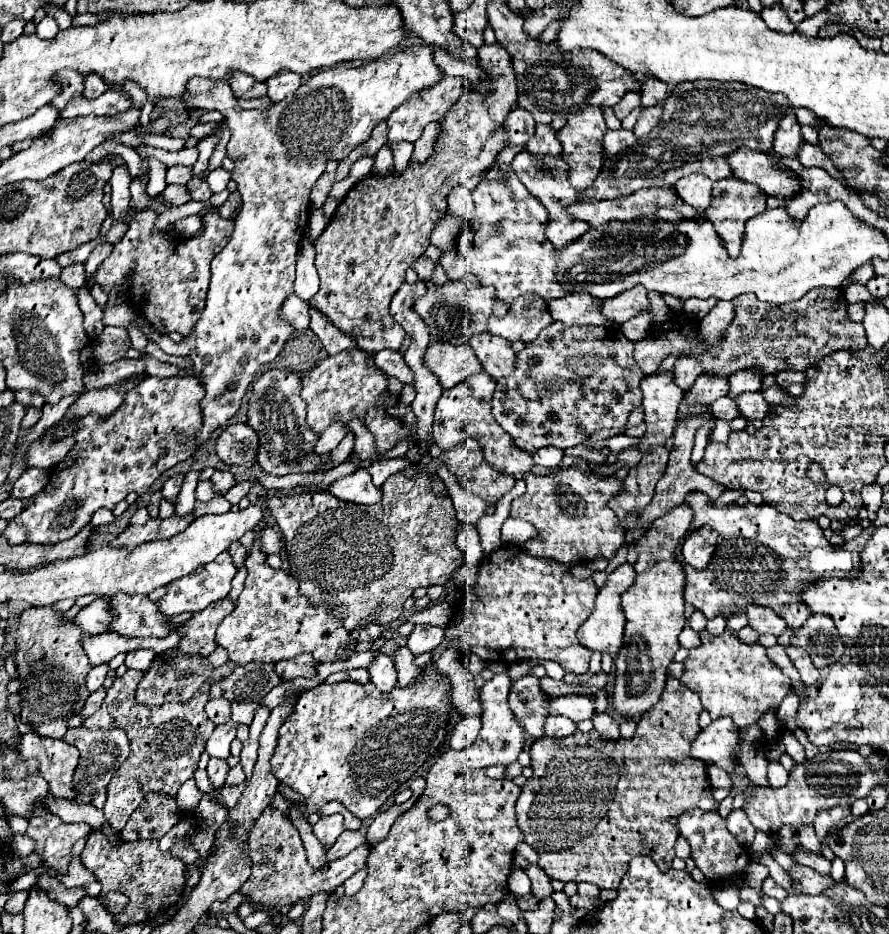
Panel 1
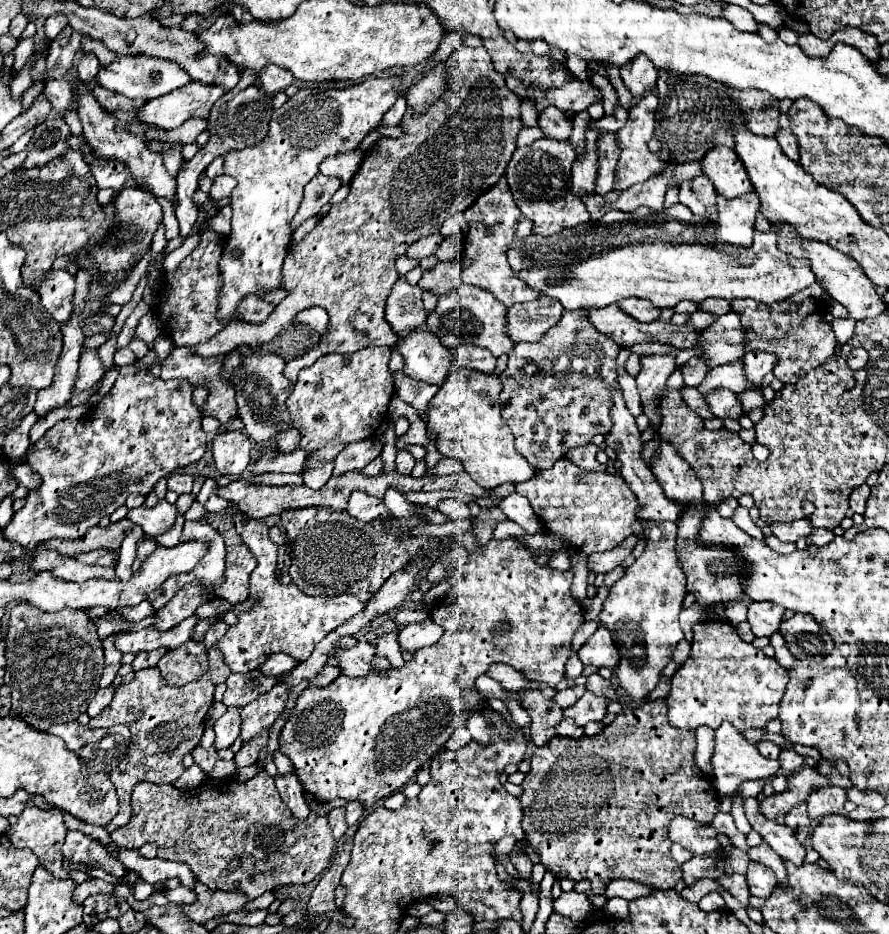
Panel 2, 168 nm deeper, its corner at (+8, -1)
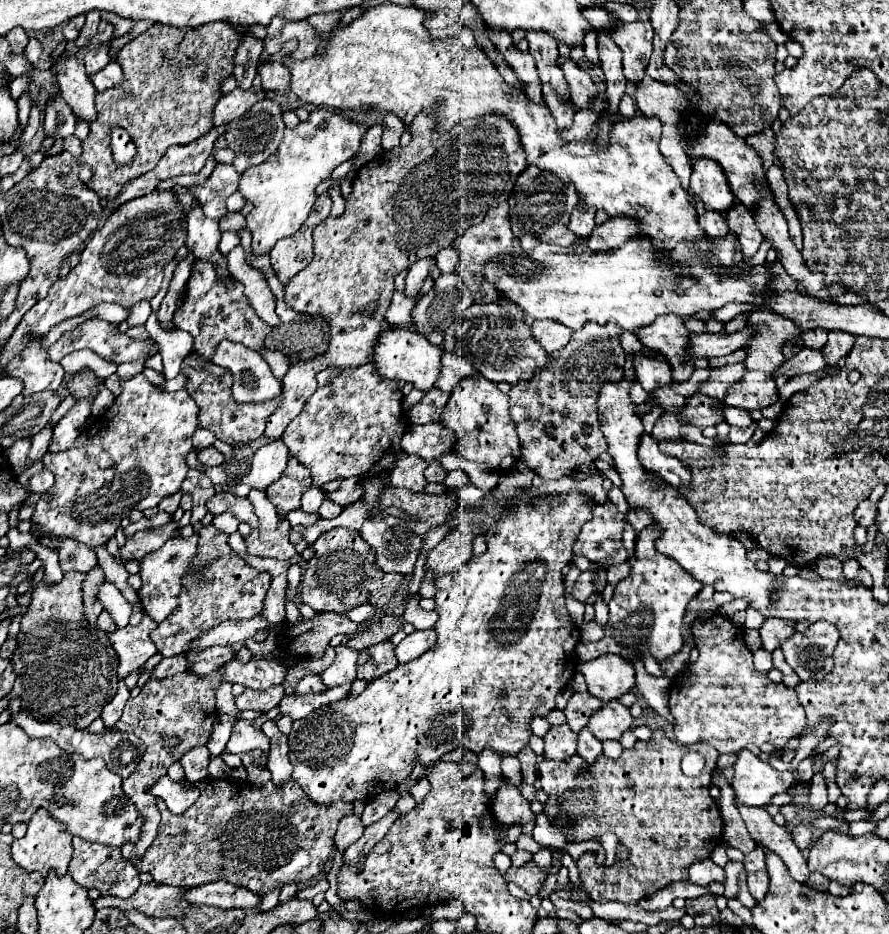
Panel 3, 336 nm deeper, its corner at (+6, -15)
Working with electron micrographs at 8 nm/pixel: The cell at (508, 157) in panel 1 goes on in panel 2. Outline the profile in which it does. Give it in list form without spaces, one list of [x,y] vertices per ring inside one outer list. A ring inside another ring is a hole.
[[[538,126],[534,127],[523,127],[519,134],[516,143],[517,148],[530,146],[536,139],[543,138],[544,134]]]

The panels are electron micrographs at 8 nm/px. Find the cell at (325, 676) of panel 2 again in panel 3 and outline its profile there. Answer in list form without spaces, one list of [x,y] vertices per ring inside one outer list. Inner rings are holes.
[[[306,675],[296,685],[296,695],[308,695],[314,691],[324,691],[324,689],[326,689],[326,685],[322,683],[322,679],[318,679],[318,675]]]

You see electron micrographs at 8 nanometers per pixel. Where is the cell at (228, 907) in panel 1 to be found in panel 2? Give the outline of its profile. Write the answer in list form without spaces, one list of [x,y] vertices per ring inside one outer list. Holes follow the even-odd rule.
[[[258,773],[246,783],[238,779],[206,779],[198,785],[198,789],[192,791],[180,791],[172,785],[140,783],[132,791],[130,821],[124,827],[112,831],[110,837],[116,845],[128,849],[140,849],[144,843],[156,843],[160,859],[188,863],[194,875],[198,875],[198,879],[210,891],[236,891],[252,901],[264,891],[272,891],[282,885],[310,883],[328,869],[338,843],[332,839],[327,815],[310,813],[308,821],[296,821],[288,807],[280,801],[280,793],[268,773]],[[232,857],[238,857],[240,865],[230,873],[226,871],[226,863]]]

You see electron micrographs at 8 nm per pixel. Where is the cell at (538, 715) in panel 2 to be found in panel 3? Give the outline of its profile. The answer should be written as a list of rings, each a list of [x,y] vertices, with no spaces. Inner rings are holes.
[[[566,723],[556,725],[544,737],[544,743],[546,743],[544,757],[548,757],[548,759],[568,759],[568,757],[576,755],[576,741],[578,741],[578,735]]]

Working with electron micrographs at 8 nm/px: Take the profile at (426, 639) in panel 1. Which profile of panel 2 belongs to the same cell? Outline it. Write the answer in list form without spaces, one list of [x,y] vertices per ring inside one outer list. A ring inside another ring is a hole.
[[[434,621],[424,623],[410,623],[398,633],[398,643],[402,649],[414,653],[418,649],[434,645],[442,637],[442,627],[438,627]]]

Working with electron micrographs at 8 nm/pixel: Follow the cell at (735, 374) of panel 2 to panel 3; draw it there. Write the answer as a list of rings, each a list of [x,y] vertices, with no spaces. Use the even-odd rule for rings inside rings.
[[[748,371],[742,383],[730,389],[730,395],[724,399],[726,405],[746,409],[746,411],[760,411],[778,401],[778,389],[772,375],[762,371]]]

